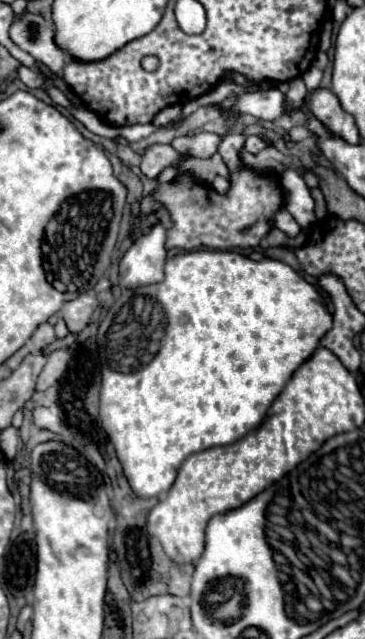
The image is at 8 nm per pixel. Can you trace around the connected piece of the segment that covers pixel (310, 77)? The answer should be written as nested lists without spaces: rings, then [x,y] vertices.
[[[311,66],[311,68],[305,72],[305,76],[303,76],[303,80],[305,80],[305,84],[307,84],[307,90],[311,92],[313,88],[317,88],[317,86],[321,84],[321,78],[323,78],[323,72],[321,72],[319,68]]]

